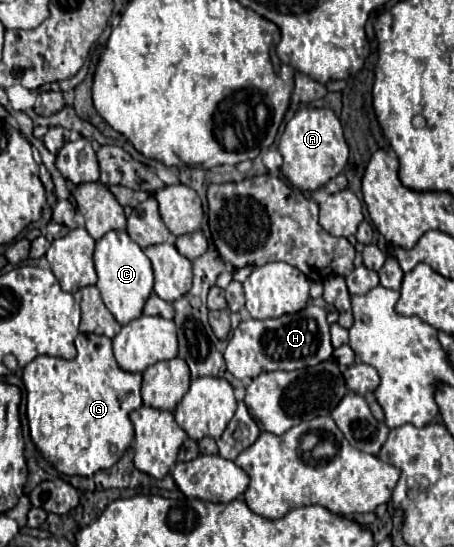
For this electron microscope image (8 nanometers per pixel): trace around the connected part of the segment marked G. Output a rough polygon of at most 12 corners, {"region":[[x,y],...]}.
{"region":[[109,337],[23,369],[31,439],[59,473],[133,441],[141,373]]}

